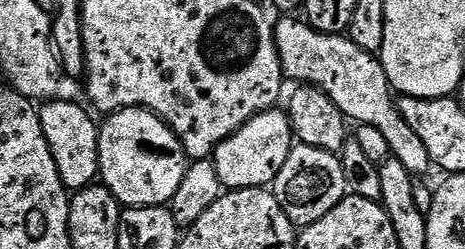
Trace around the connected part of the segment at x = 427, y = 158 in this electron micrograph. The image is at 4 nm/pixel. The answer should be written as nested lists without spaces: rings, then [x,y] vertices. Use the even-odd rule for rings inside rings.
[[[283,16],[274,23],[275,43],[281,56],[283,73],[295,84],[317,86],[339,105],[340,112],[355,124],[377,128],[391,144],[394,157],[405,164],[412,176],[433,170],[429,148],[417,136],[397,109],[397,98],[382,62],[374,53],[358,47],[343,34],[317,31],[307,20],[298,22],[295,16]]]

